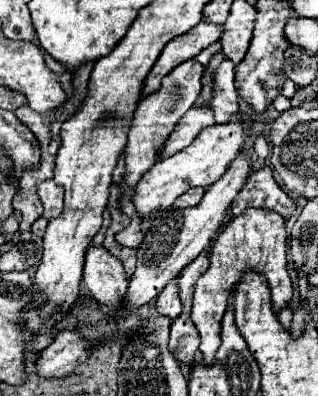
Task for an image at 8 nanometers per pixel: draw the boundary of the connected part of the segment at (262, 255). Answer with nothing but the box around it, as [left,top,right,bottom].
[192,208,294,366]

